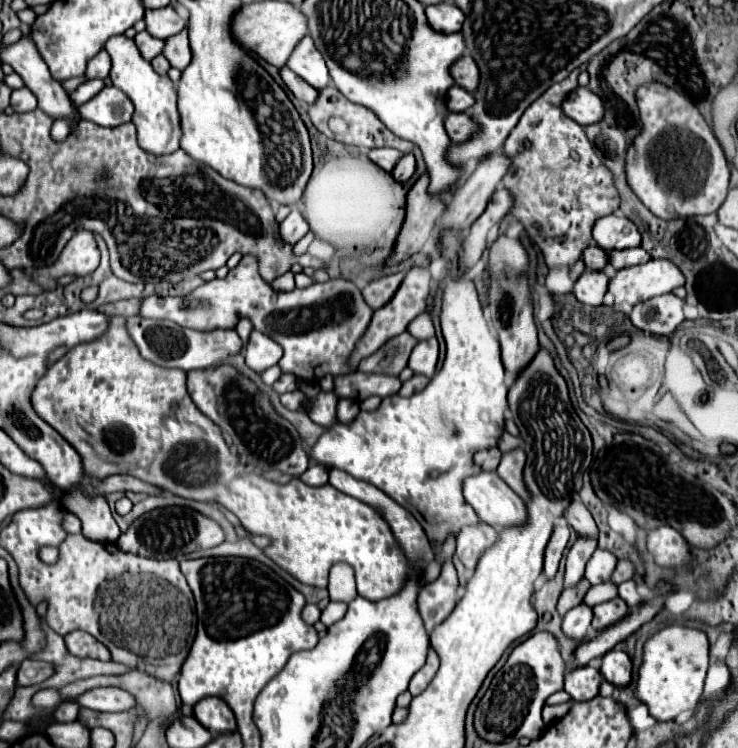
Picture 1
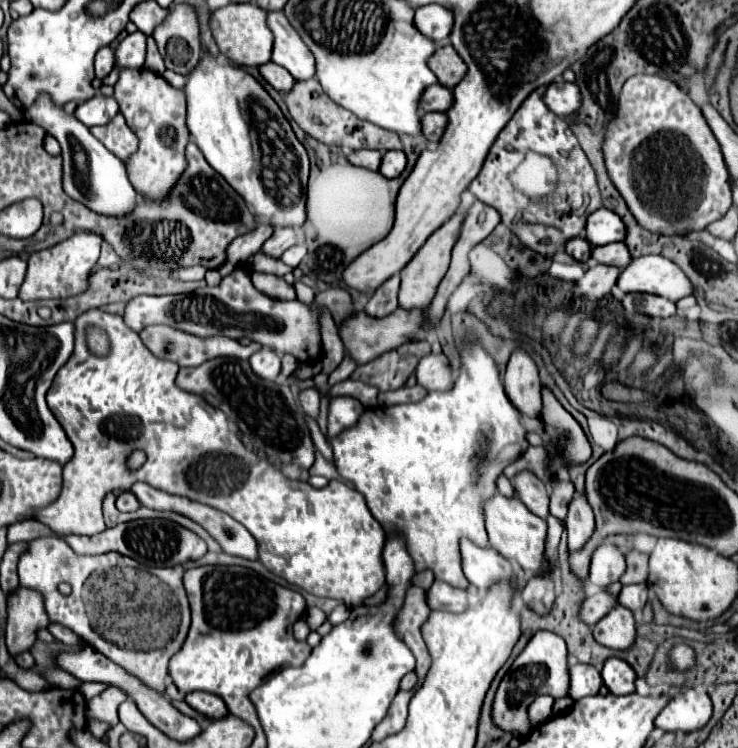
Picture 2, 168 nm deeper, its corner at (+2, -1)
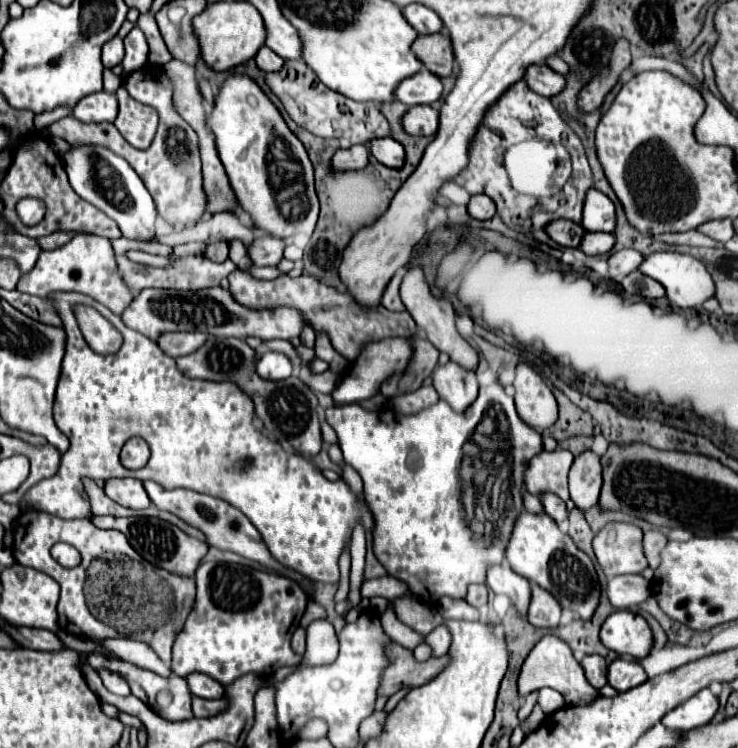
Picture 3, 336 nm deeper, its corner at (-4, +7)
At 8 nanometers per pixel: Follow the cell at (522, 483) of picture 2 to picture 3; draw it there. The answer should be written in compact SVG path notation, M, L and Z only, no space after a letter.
M541 493L539 499L541 499L541 503L543 503L545 513L547 513L551 519L555 519L557 523L561 523L561 521L567 519L565 503L563 503L555 493Z

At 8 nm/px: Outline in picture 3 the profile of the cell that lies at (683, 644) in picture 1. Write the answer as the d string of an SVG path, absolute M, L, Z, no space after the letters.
M703 689L693 697L689 697L687 701L683 701L681 705L677 705L673 711L669 711L661 719L661 723L667 729L691 731L695 727L707 725L717 713L717 709L719 709L719 699L709 689Z

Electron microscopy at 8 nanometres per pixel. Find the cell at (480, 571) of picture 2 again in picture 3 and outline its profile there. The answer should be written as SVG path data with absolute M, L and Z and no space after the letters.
M509 563L489 565L489 567L487 567L487 585L489 585L495 593L505 593L505 595L509 595L521 615L527 613L529 597L531 597L529 581L527 581L525 577L517 575L517 573L509 567Z

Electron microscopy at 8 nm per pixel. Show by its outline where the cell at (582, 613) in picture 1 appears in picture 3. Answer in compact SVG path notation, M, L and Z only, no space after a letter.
M617 575L607 583L607 597L615 609L629 609L651 595L651 585L641 575Z

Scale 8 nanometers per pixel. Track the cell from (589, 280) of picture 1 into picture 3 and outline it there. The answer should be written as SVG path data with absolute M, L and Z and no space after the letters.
M623 249L623 251L615 251L609 259L609 277L615 279L617 275L627 275L631 271L637 269L637 265L641 265L643 255L639 255L635 249Z

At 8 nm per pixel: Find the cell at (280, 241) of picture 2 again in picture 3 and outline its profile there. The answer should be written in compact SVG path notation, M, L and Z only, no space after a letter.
M257 235L253 245L247 249L253 265L257 267L277 267L283 259L285 241L273 235Z

